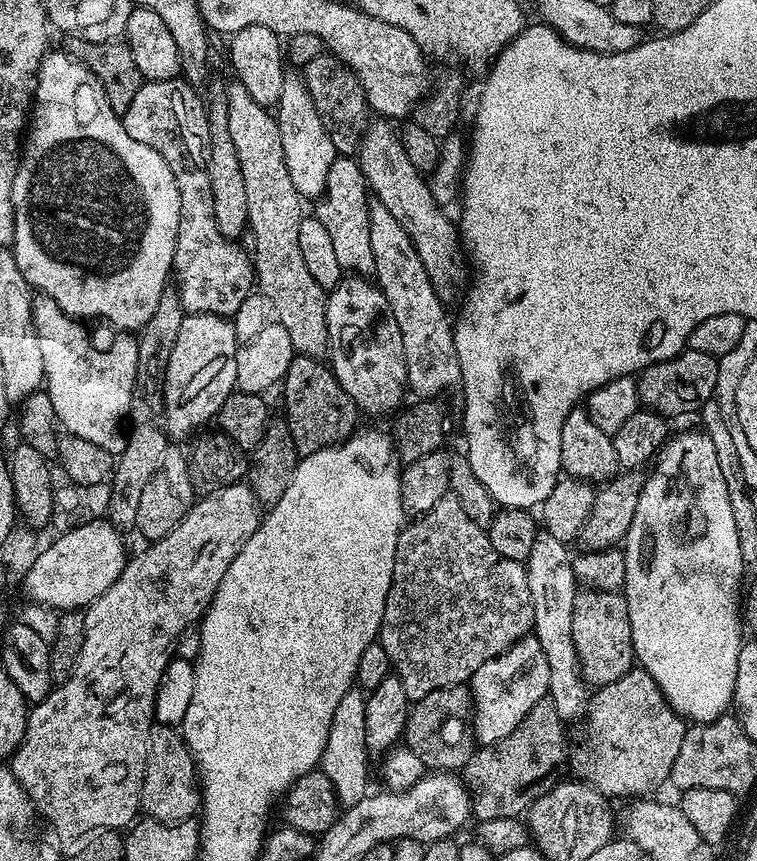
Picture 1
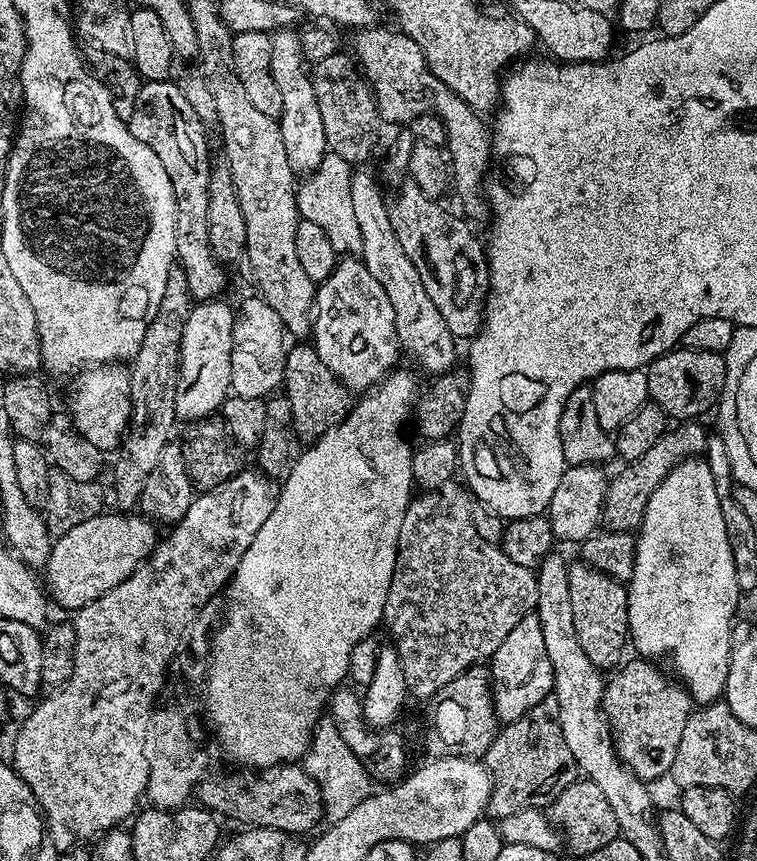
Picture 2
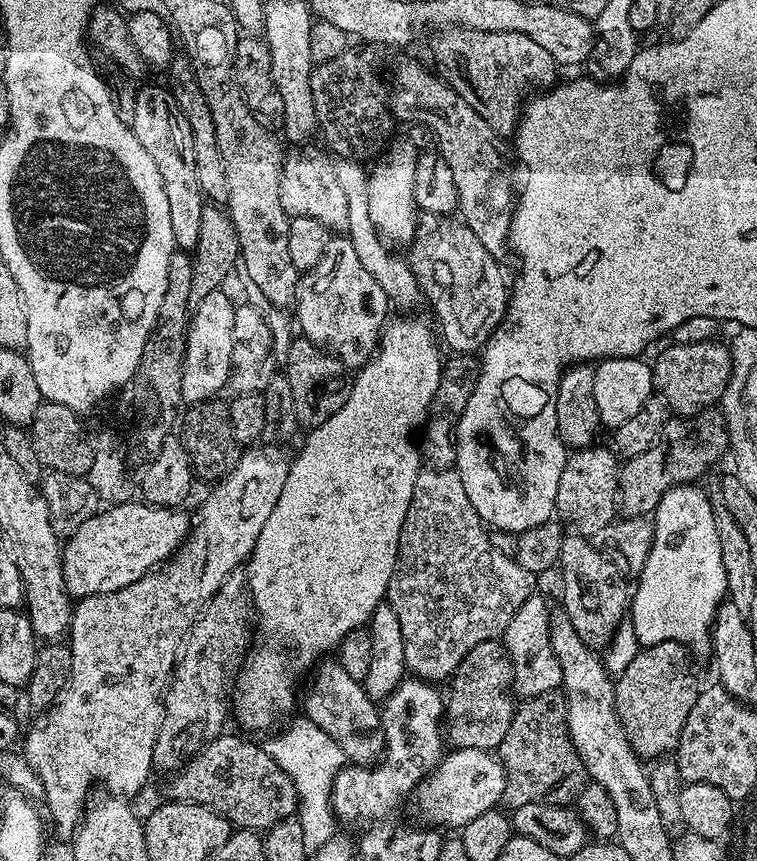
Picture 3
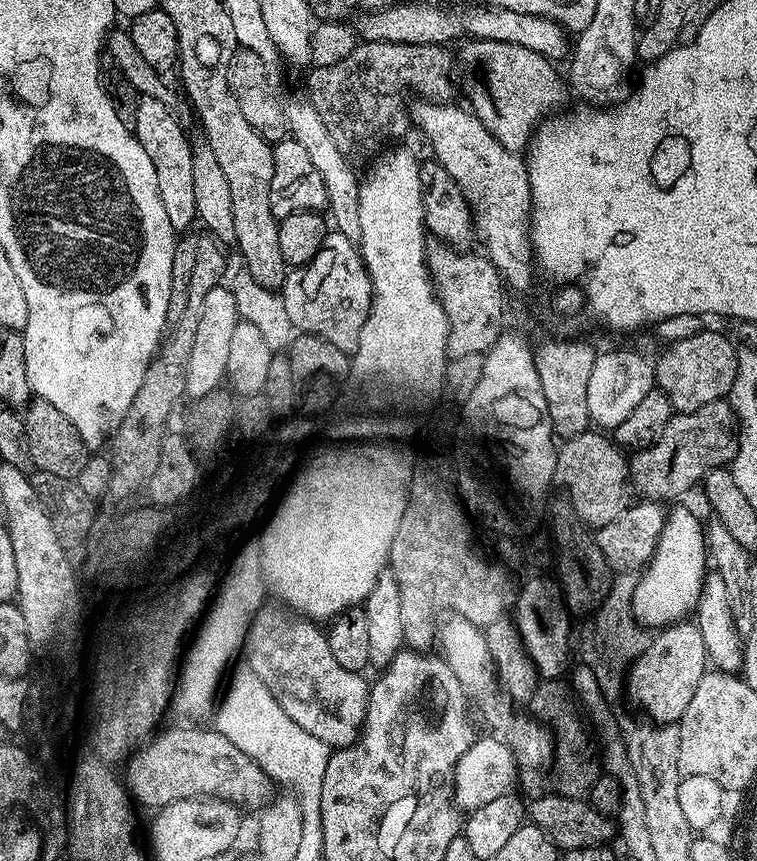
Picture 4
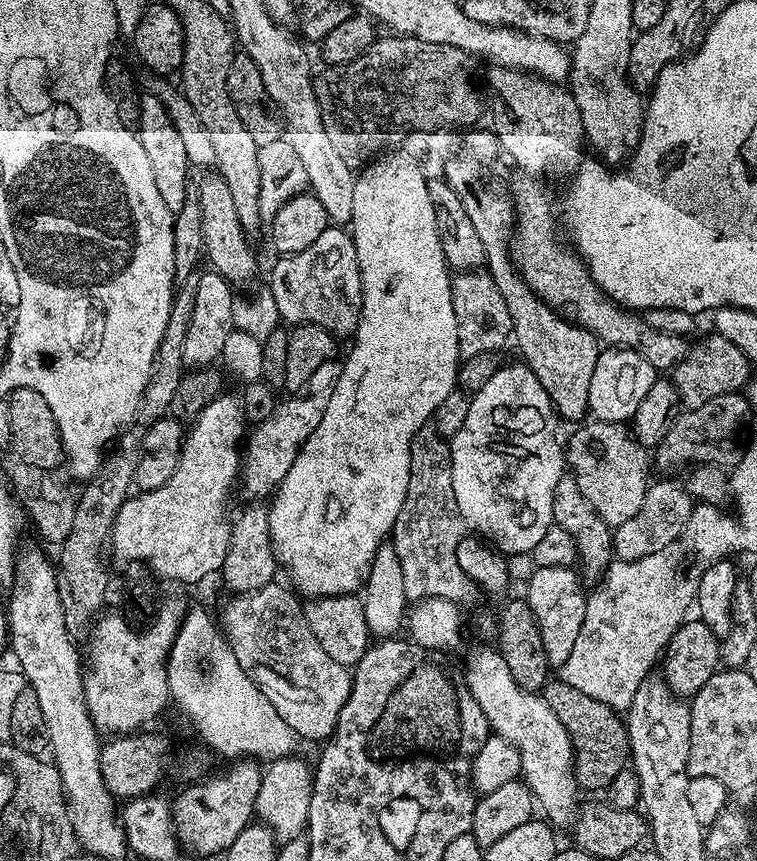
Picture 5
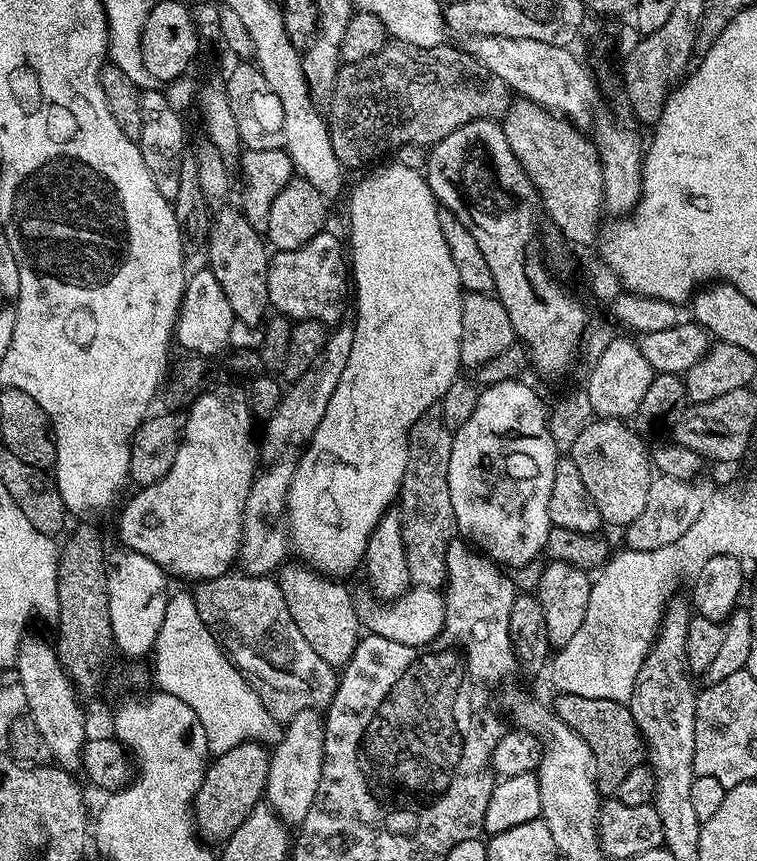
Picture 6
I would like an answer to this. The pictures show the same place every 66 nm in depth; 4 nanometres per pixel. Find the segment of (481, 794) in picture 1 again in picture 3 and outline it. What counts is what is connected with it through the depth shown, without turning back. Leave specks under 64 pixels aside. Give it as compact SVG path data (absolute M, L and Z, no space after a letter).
M563 691L530 696L521 704L513 711L510 730L506 730L498 749L506 774L503 803L509 809L529 802L571 805L590 783L590 777L568 733Z

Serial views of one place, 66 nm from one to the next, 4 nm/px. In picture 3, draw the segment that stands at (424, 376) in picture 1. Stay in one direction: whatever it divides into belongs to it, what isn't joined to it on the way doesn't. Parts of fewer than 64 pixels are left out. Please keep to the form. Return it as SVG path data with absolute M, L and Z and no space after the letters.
M354 160L335 161L338 183L342 186L343 193L346 194L346 211L348 213L348 231L346 233L352 241L354 251L358 253L358 259L362 266L366 266L366 271L373 276L386 290L389 301L400 308L412 308L416 303L421 303L422 293L418 282L412 273L412 265L408 263L403 255L395 256L380 231L370 222L370 198L368 197L368 172L363 163Z

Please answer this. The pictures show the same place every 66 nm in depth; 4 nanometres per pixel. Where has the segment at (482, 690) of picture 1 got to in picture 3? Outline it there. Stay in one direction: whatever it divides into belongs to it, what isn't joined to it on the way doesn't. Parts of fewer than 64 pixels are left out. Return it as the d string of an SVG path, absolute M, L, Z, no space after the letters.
M533 594L522 606L518 606L518 614L510 618L510 626L506 626L502 643L512 663L511 691L517 697L527 698L555 692L562 685L562 666L558 666L558 658L554 658L554 646L550 646L550 604Z

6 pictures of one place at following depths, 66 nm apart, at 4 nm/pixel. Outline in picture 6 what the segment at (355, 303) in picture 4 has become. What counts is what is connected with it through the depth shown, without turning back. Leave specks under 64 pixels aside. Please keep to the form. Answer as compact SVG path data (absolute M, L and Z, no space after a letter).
M331 230L319 232L306 246L298 250L276 252L268 261L268 303L289 320L319 320L325 326L335 326L345 319L344 299L350 296L350 276L346 271L346 248Z

